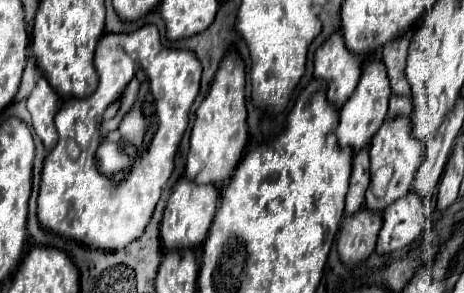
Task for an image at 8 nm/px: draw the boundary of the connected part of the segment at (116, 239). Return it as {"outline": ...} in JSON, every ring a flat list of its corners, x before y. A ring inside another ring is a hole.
{"outline":[[146,25,130,35,106,33,96,47,94,65,100,79,94,95,86,99,68,99,56,115,60,139,42,167,38,221,46,231,76,239,94,249,116,251,138,239,150,223,156,203,162,197,162,189,174,171,174,155,188,127,190,107,200,91,202,65,192,51,164,47,156,25],[135,75,144,75,148,79,158,115,158,129,146,155,130,167,122,181,114,181,102,175,96,165,96,149,100,145,98,129,104,109,124,93],[68,139,80,147,78,159,72,159,66,151]]}

